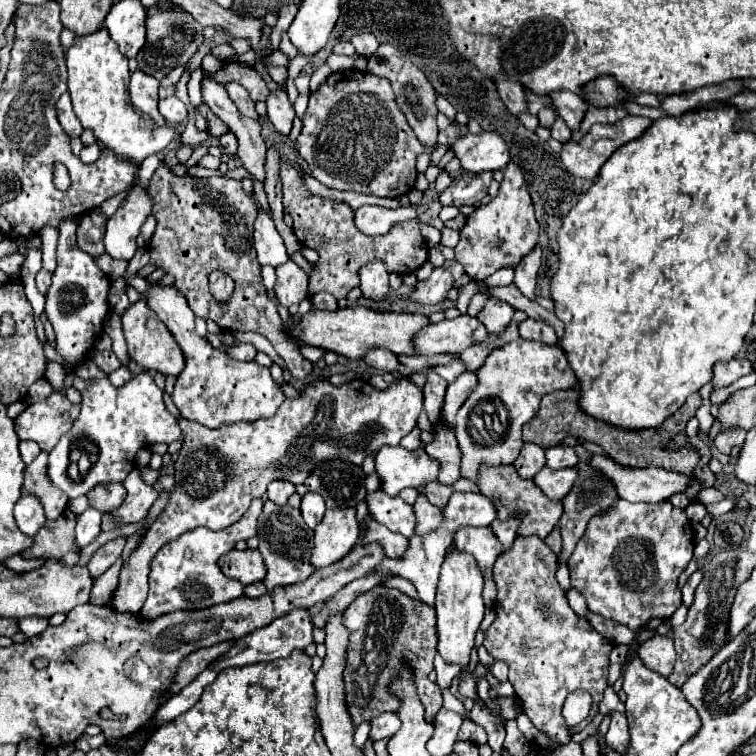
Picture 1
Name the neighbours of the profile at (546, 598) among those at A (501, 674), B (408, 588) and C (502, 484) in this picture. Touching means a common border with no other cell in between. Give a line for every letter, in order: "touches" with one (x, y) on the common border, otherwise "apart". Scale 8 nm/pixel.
A: touches (506, 664)
B: apart
C: touches (531, 535)

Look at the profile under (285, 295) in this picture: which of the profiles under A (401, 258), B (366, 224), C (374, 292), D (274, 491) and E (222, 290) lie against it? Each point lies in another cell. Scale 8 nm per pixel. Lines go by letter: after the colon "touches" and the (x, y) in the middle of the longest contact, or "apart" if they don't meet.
A: touches (307, 285)
B: apart
C: apart
D: apart
E: apart

